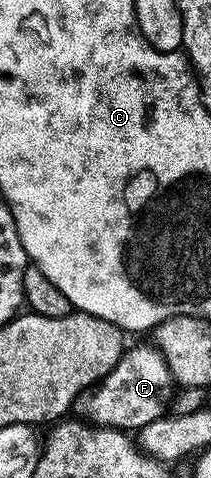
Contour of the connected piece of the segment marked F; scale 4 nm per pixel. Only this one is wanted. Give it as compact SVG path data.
M150 343L134 345L131 349L129 346L116 368L93 386L92 392L85 398L85 416L94 425L104 425L108 429L139 431L153 420L165 417L175 396L176 382L160 350Z

